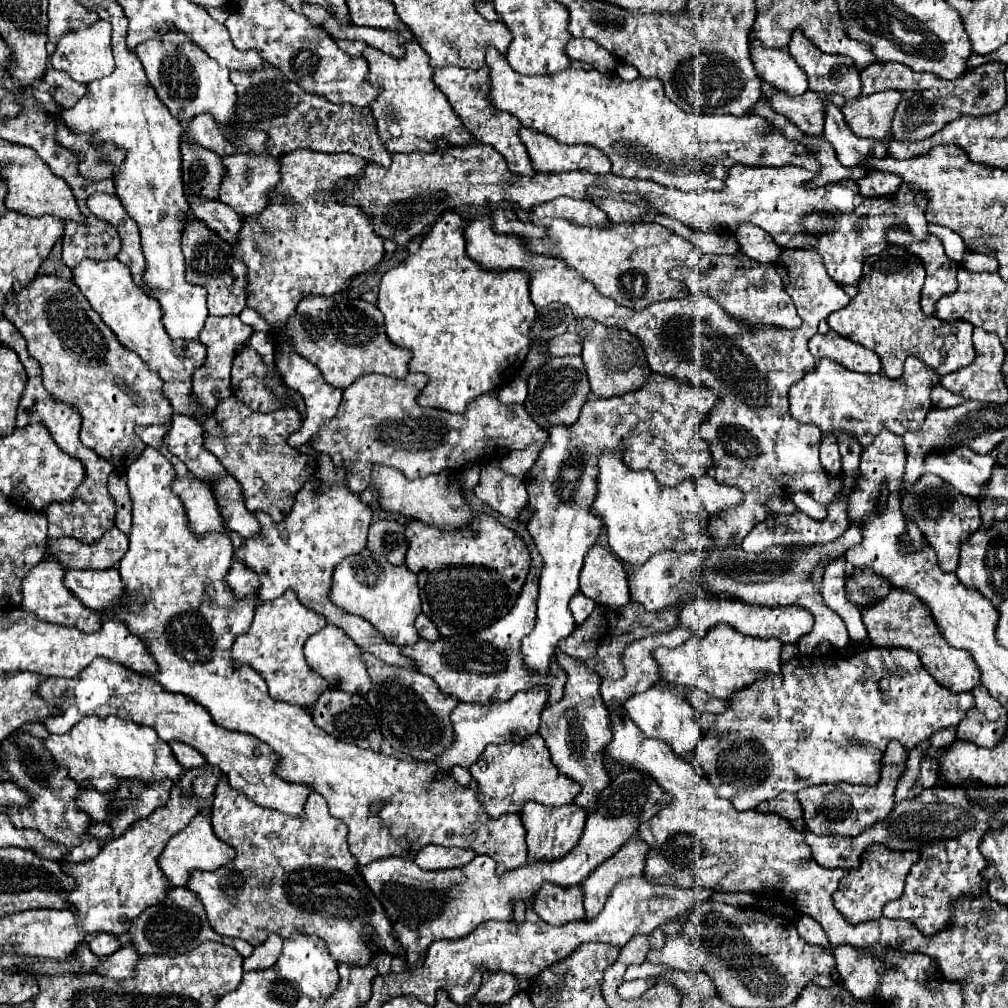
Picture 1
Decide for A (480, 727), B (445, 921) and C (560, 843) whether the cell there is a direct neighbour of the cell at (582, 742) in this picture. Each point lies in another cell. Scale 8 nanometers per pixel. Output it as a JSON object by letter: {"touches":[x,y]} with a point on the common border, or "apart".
{"A":{"touches":[539,718]},"B":{"touches":[598,795]},"C":{"touches":[580,806]}}

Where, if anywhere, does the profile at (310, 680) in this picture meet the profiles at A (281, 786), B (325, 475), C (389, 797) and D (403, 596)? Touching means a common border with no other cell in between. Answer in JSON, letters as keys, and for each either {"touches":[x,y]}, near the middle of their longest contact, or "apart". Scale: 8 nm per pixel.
{"A":"apart","B":{"touches":[299,601]},"C":{"touches":[256,670]},"D":"apart"}

